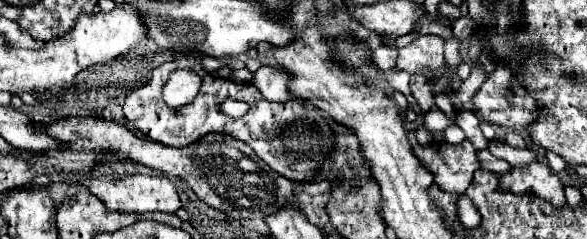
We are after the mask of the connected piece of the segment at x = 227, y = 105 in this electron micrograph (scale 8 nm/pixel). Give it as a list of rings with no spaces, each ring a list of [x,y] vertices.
[[[227,98],[227,100],[221,104],[221,110],[223,110],[225,114],[233,116],[233,118],[237,118],[237,116],[243,116],[243,114],[245,114],[245,108],[249,108],[245,102],[231,100],[231,98]]]

